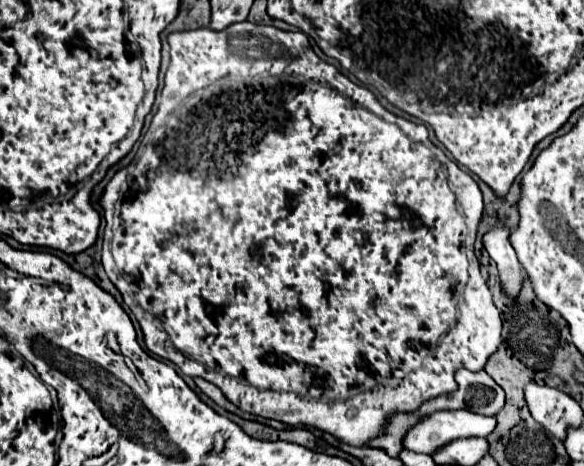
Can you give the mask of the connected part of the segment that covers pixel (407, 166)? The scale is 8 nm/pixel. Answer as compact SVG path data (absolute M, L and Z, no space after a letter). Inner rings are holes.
M245 20L235 22L225 30L203 26L197 30L171 32L169 46L171 64L165 74L161 104L153 120L163 120L167 112L173 114L167 116L163 126L147 134L137 158L131 166L115 172L100 198L105 220L113 220L115 210L113 244L103 248L101 262L109 280L119 288L123 302L133 310L145 336L147 350L173 362L185 376L199 376L215 384L233 404L249 414L273 418L291 426L315 426L351 446L367 446L367 440L371 442L377 436L383 436L383 428L391 416L399 412L415 412L423 402L455 390L453 374L459 368L483 370L489 356L499 350L503 328L501 314L491 300L491 292L481 276L480 263L474 252L477 226L483 214L483 198L471 174L461 170L429 140L425 125L415 124L403 116L393 116L385 110L373 92L357 86L333 64L321 60L303 32L285 32L275 26ZM263 68L283 74L255 76L255 72L263 72Z

